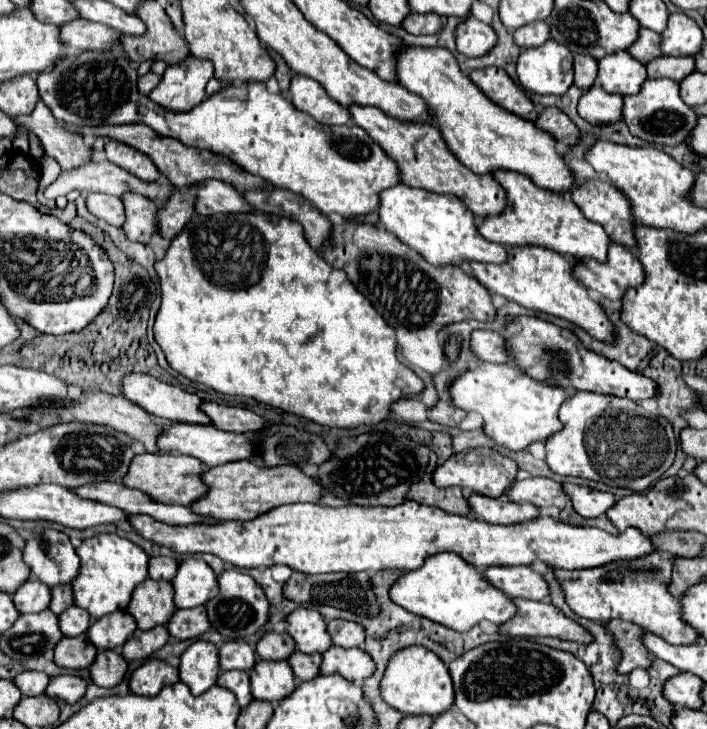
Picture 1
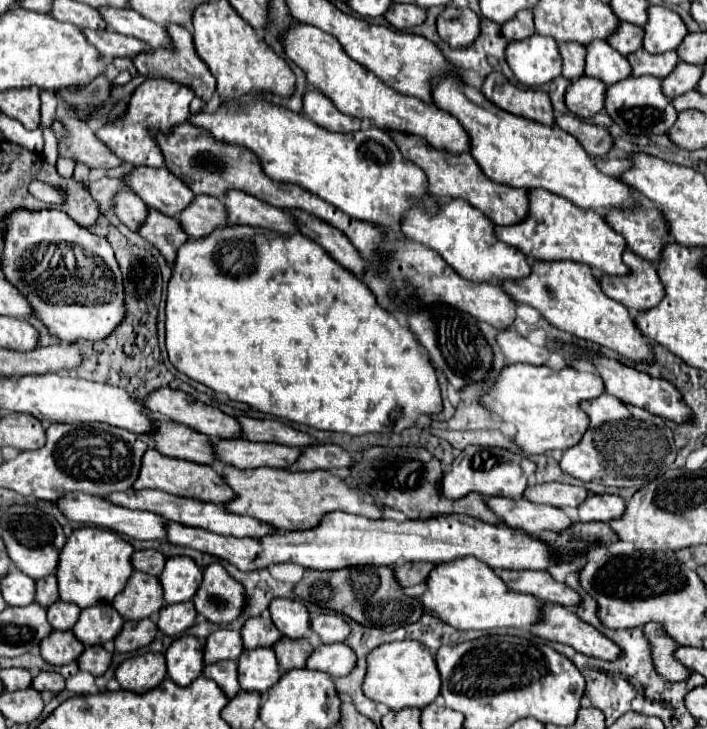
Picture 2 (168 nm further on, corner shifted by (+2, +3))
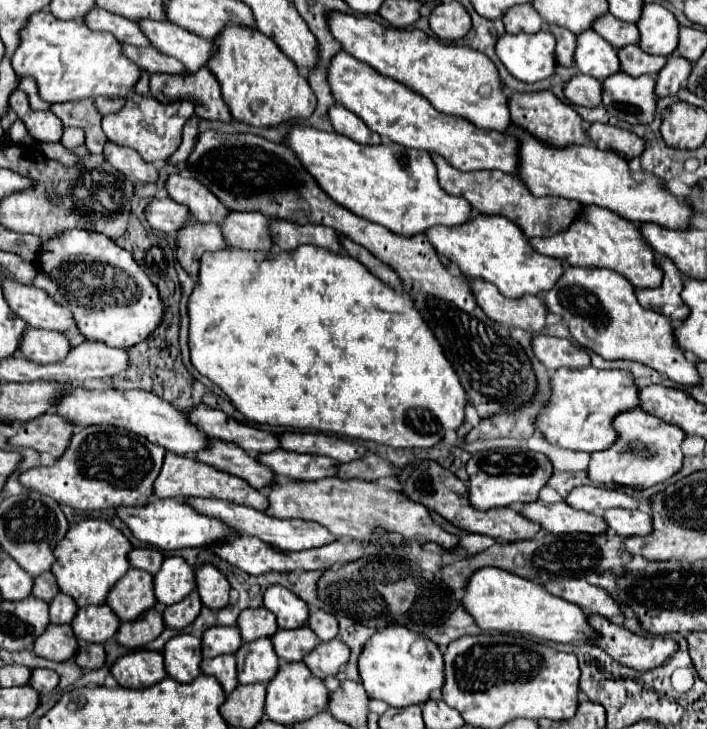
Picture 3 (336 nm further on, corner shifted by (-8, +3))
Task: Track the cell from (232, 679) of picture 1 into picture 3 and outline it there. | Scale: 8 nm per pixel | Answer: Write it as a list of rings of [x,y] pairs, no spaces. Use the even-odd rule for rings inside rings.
[[[219,655],[213,659],[203,659],[201,671],[205,675],[213,675],[223,685],[225,693],[231,693],[231,689],[235,689],[235,685],[239,685],[235,655]]]

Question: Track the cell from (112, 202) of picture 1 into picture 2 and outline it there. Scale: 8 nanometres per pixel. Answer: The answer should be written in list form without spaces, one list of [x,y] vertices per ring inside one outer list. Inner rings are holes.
[[[121,191],[117,193],[115,197],[115,213],[117,217],[131,229],[131,231],[137,231],[141,227],[141,223],[147,219],[147,203],[137,197],[133,191]]]

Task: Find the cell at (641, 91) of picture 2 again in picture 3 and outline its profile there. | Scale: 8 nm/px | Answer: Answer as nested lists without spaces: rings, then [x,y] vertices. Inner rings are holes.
[[[615,73],[603,81],[603,105],[605,109],[629,125],[649,125],[657,111],[655,77],[641,75],[631,77],[627,73]]]

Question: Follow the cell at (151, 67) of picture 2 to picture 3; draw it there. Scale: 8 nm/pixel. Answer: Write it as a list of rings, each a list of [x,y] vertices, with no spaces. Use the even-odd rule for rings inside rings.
[[[203,65],[203,69],[195,73],[187,73],[187,77],[167,75],[167,73],[151,73],[151,95],[159,101],[169,99],[187,99],[193,101],[195,115],[201,119],[221,119],[229,121],[231,113],[221,97],[221,87],[217,77]]]

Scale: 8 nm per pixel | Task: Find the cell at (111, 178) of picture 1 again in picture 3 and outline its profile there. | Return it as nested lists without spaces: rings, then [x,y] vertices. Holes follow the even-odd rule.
[[[173,173],[165,181],[165,191],[175,203],[185,205],[189,209],[191,219],[195,221],[221,223],[227,215],[227,207],[195,179]]]

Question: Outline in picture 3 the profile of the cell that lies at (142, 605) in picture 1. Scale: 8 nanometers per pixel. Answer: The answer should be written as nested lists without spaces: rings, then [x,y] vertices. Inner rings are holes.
[[[129,569],[123,579],[111,589],[107,597],[107,605],[117,613],[121,621],[133,621],[143,615],[147,609],[155,607],[155,591],[153,591],[153,575],[139,569]]]

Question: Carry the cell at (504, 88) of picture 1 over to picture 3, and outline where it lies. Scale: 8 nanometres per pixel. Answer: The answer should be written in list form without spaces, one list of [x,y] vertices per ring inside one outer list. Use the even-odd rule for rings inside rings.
[[[533,91],[533,93],[511,93],[509,95],[511,121],[521,129],[529,131],[537,139],[553,147],[567,147],[573,143],[583,145],[587,141],[585,129],[581,127],[581,117],[563,101],[559,101],[551,91]]]

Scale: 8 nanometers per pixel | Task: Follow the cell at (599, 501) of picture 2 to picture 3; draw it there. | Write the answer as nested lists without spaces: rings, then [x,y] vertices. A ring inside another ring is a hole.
[[[607,509],[603,519],[621,537],[651,533],[651,515],[639,509]]]

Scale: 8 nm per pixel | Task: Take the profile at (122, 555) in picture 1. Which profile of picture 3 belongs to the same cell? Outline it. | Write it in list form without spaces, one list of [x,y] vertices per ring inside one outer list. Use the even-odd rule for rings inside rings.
[[[85,519],[71,527],[65,539],[57,545],[55,549],[57,561],[51,573],[55,575],[59,589],[65,595],[71,595],[79,607],[103,605],[107,601],[107,593],[131,567],[127,561],[131,549],[133,545],[129,543],[129,539],[107,521]]]

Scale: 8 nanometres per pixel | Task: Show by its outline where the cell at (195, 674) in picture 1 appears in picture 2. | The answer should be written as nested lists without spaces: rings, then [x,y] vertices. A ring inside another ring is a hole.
[[[193,635],[175,639],[165,651],[167,677],[185,687],[201,675],[203,669],[203,645]]]

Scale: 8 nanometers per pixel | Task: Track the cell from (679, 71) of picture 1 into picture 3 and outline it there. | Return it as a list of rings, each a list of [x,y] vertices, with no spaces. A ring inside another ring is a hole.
[[[627,45],[627,47],[619,49],[619,59],[621,59],[621,71],[627,75],[633,75],[633,77],[639,77],[639,75],[655,77],[667,61],[667,57],[643,53],[643,49],[639,49],[639,45]]]

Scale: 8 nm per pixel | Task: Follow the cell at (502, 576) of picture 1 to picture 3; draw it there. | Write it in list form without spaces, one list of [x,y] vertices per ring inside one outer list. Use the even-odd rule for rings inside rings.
[[[563,579],[563,581],[549,581],[547,585],[543,585],[551,595],[557,595],[565,601],[571,601],[575,605],[579,605],[585,613],[591,615],[603,615],[603,617],[613,617],[613,615],[621,615],[619,605],[611,599],[611,595],[607,591],[603,591],[601,587],[589,585],[587,581],[581,579]]]

